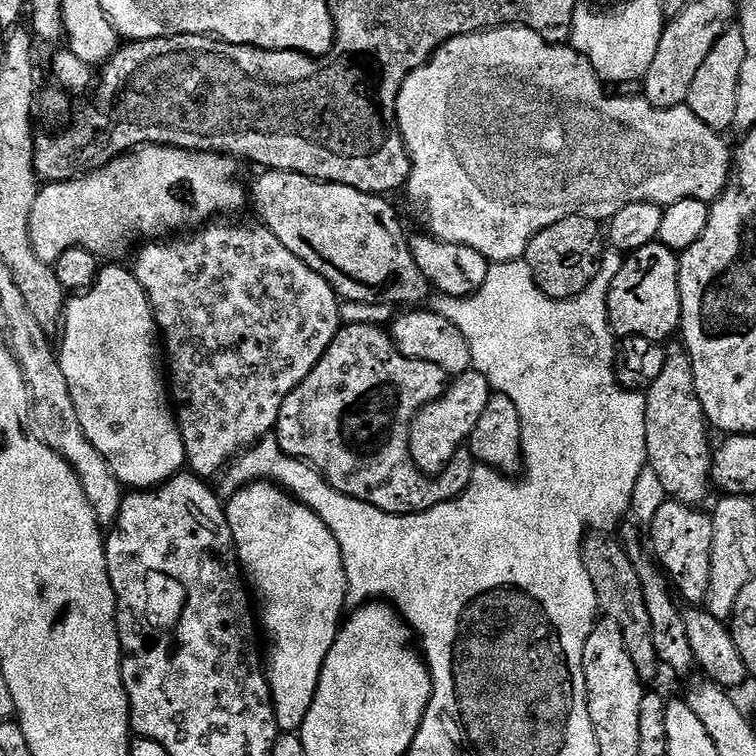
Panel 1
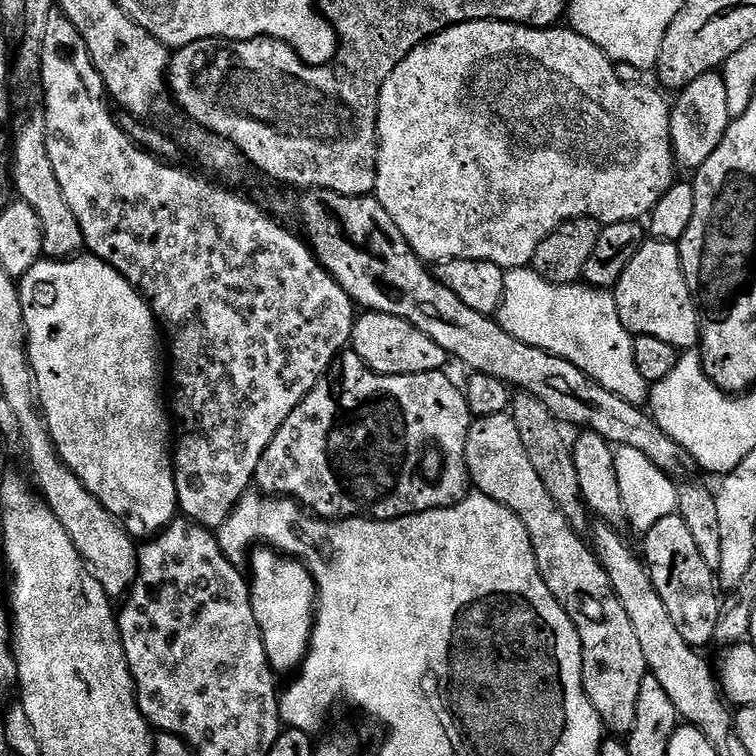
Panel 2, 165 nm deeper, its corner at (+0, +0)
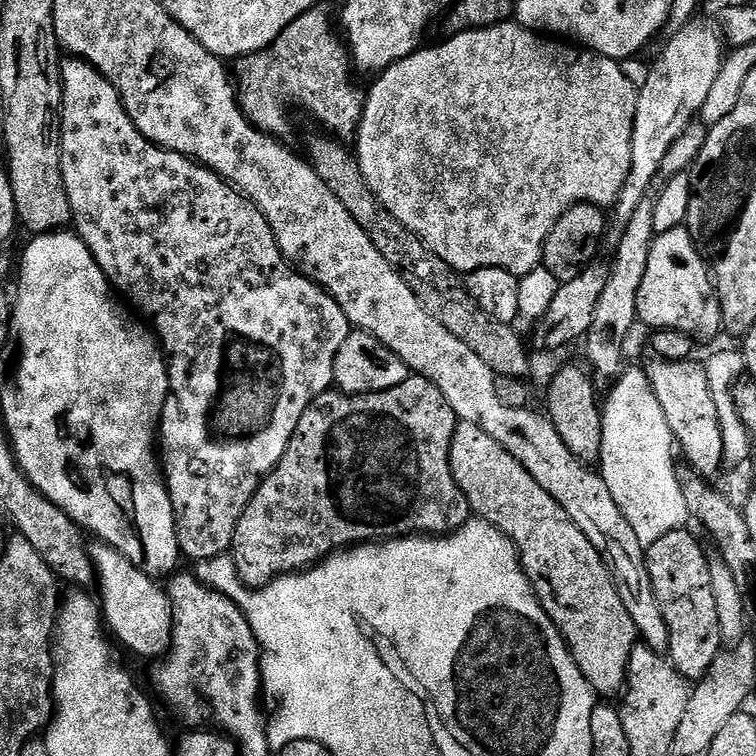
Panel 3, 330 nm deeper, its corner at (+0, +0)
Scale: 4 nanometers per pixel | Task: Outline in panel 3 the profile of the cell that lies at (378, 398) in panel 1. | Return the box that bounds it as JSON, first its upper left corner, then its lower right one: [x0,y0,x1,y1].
[230,375,470,588]

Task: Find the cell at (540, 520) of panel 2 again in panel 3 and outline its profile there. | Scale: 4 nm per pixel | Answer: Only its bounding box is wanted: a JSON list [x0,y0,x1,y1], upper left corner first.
[450,423,638,698]

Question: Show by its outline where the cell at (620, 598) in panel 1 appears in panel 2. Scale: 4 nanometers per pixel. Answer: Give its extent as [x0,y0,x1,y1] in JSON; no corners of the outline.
[510,391,590,534]

